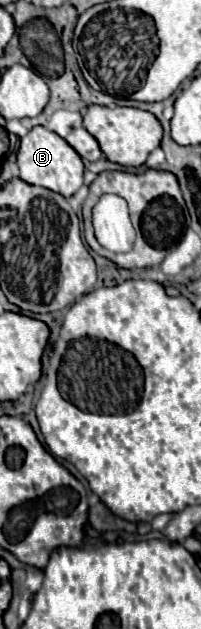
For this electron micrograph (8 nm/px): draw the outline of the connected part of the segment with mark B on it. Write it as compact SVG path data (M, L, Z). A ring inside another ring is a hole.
M38 125L38 127L30 129L28 135L24 135L20 139L20 147L18 147L16 155L18 155L20 179L30 185L46 187L50 191L64 195L66 199L82 187L82 179L84 179L82 159L78 157L78 153L74 153L74 149L70 149L70 145L66 145L66 141L60 135L56 135L54 131L50 131L46 127Z

